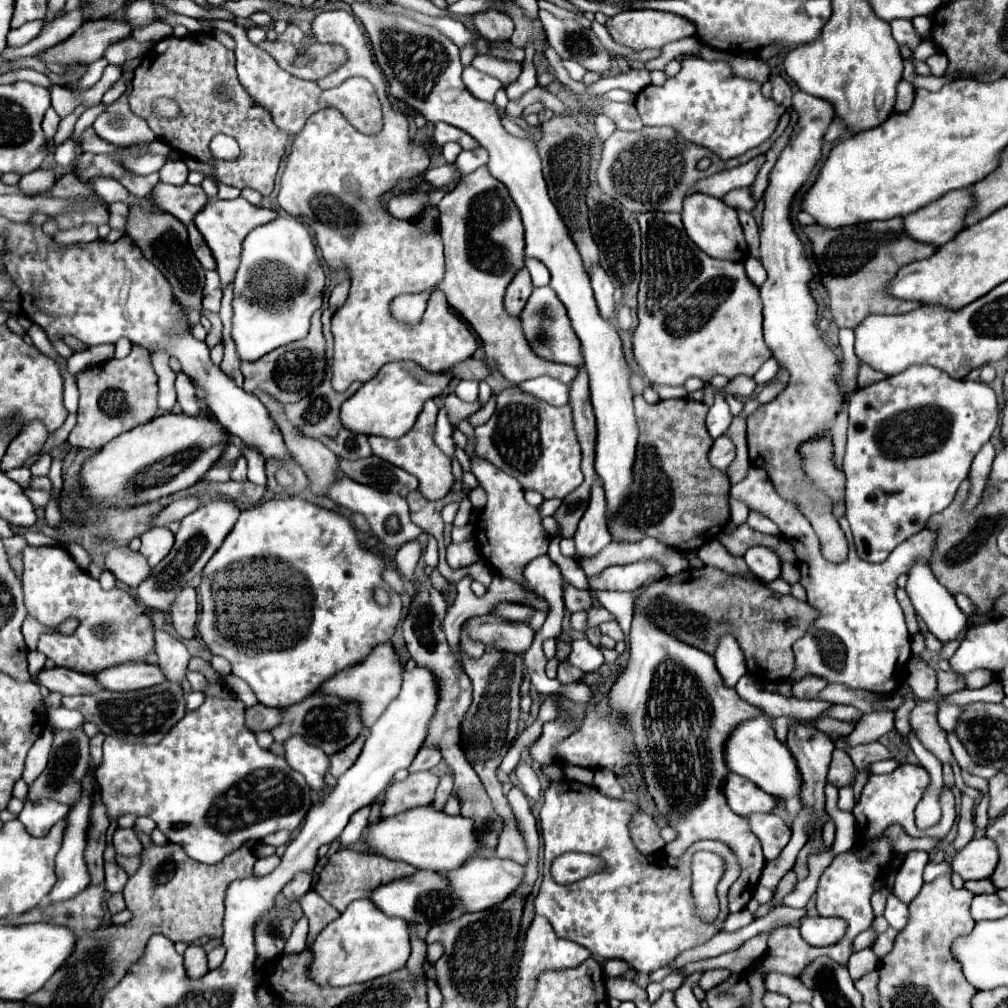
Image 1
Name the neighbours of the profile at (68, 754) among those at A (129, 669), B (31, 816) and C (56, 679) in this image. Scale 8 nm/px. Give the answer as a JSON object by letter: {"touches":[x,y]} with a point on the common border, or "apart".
{"A":"apart","B":{"touches":[50,798]},"C":"apart"}

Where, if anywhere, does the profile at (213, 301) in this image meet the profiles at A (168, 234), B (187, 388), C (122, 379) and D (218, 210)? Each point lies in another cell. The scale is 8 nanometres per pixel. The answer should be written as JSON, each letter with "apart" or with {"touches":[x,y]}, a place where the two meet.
{"A":{"touches":[202,296]},"B":"apart","C":"apart","D":{"touches":[219,278]}}

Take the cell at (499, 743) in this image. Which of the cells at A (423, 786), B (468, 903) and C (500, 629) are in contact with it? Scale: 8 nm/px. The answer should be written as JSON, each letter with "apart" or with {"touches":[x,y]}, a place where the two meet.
{"A":"apart","B":{"touches":[509,860]},"C":{"touches":[508,651]}}

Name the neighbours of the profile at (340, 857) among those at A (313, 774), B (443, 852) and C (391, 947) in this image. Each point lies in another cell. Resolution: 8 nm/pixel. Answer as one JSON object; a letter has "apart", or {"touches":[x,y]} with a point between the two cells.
{"A":"apart","B":{"touches":[392,859]},"C":{"touches":[353,901]}}

